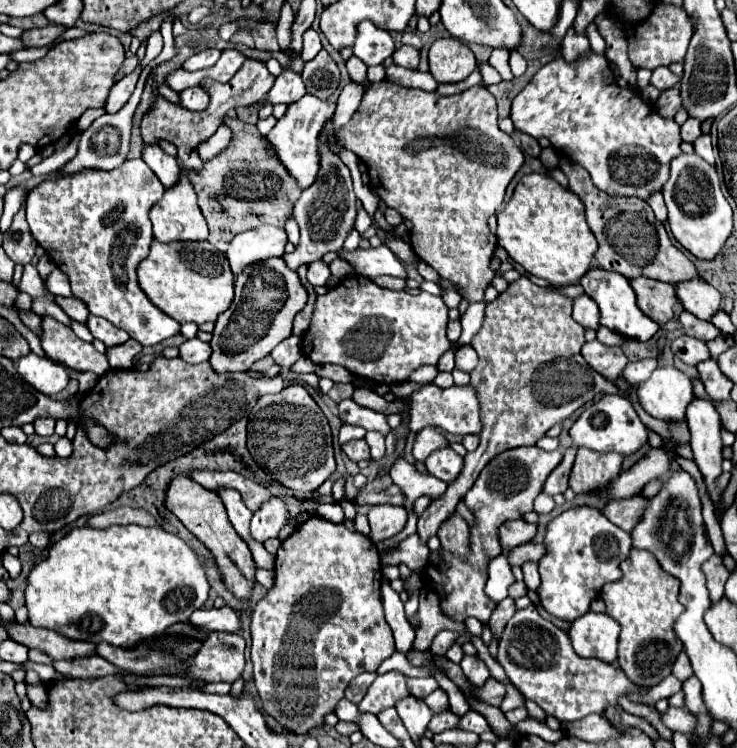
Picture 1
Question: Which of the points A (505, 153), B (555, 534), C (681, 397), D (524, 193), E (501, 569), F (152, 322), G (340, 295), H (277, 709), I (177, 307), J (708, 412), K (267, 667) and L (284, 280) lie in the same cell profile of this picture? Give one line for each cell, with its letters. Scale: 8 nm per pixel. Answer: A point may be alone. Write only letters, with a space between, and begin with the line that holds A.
A
B
C
D
E
F
G
H K
I
J
L

